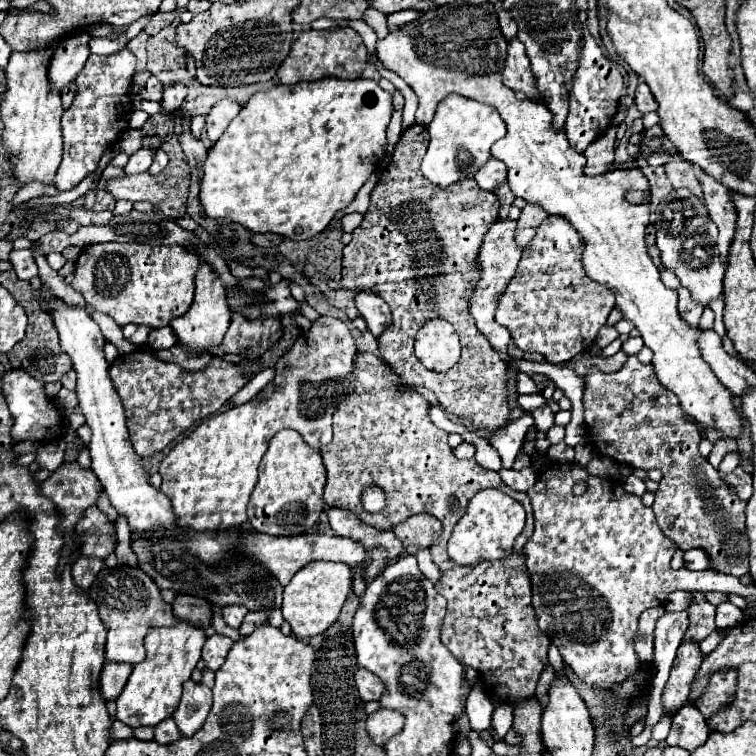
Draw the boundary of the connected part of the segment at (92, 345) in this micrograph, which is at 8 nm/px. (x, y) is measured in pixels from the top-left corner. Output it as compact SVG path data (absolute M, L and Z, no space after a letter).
M49 293L45 301L49 303L49 313L59 333L61 351L65 351L71 357L77 373L79 409L87 417L87 425L93 431L93 439L89 445L91 469L103 483L113 507L119 511L119 515L125 515L129 519L131 529L139 535L147 535L155 531L159 525L171 531L181 531L179 527L175 527L169 499L165 499L165 495L161 495L159 489L153 489L149 485L149 475L143 471L141 457L133 451L133 445L125 427L125 411L109 379L109 363L105 361L105 355L103 355L105 337L101 335L99 325L91 319L91 315L85 309L71 307L53 293Z

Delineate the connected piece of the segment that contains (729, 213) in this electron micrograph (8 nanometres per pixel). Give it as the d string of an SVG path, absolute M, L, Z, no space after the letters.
M707 175L701 177L701 187L703 187L703 195L705 195L705 207L711 215L711 219L715 221L715 225L719 227L719 241L717 241L719 253L721 253L723 261L727 263L729 247L733 243L735 223L737 223L737 211L733 205L731 191Z

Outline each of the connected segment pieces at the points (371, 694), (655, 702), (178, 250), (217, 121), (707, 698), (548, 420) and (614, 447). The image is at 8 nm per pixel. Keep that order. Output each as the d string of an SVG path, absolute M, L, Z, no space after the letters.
M357 669L355 683L357 683L357 691L363 701L377 701L385 693L385 683L377 675L373 675L371 671Z
M687 611L679 613L665 613L657 625L655 625L655 657L653 657L653 681L649 687L649 713L645 720L645 729L639 736L632 737L633 748L643 746L651 739L653 726L660 720L663 715L663 687L669 677L669 669L675 659L675 647L679 647L685 631L689 627L689 615Z
M99 243L83 249L77 259L73 287L83 293L85 301L97 311L115 319L117 325L127 323L165 327L171 319L189 311L195 291L197 255L185 247L149 247L143 243Z
M221 99L207 115L207 135L215 143L227 129L231 119L241 111L241 105L233 99Z
M725 667L725 669L711 675L703 695L693 705L709 721L711 715L715 715L721 707L729 707L733 703L735 691L737 691L737 669L735 667Z
M543 405L541 409L535 409L531 415L533 415L539 431L547 431L553 425L553 419L555 419L555 413L549 409L549 405Z
M635 355L627 359L627 363L611 375L605 375L597 369L591 369L585 377L583 391L585 405L585 425L599 453L627 463L635 469L661 469L663 479L661 487L655 493L653 511L657 523L665 537L669 537L681 551L703 549L709 555L711 569L717 573L741 577L749 573L749 539L745 527L745 507L747 501L741 501L735 493L729 491L725 481L719 477L719 471L699 453L699 441L703 439L701 427L693 423L677 403L677 395L669 389L661 387L653 365L641 363Z

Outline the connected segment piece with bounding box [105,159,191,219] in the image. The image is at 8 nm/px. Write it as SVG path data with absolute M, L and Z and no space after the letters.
M171 159L167 169L159 175L151 173L139 173L139 175L123 175L119 179L111 179L107 183L107 191L115 199L129 199L129 201L149 201L155 209L159 209L163 215L171 219L179 219L185 215L187 209L187 193L189 193L189 165L185 159Z

